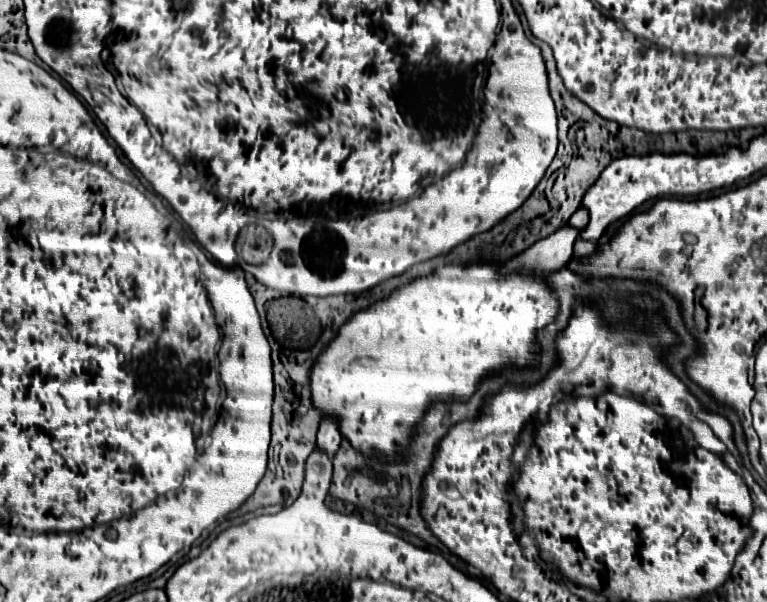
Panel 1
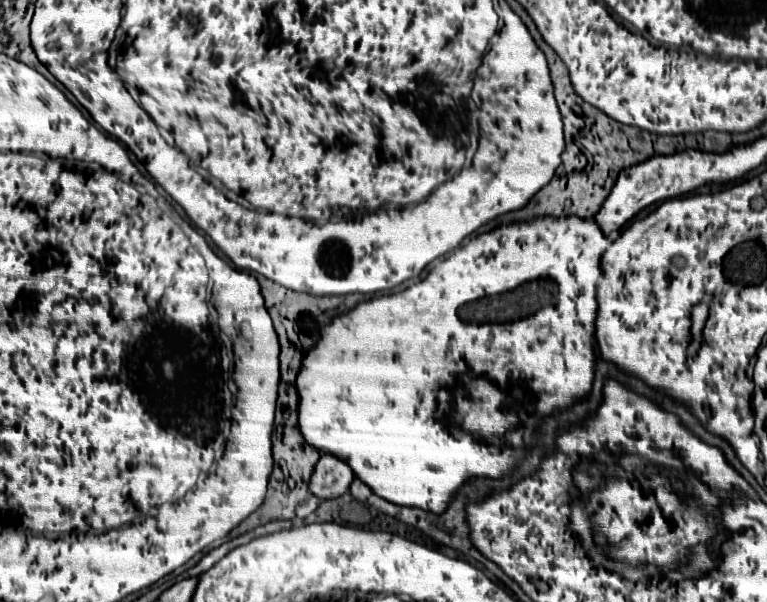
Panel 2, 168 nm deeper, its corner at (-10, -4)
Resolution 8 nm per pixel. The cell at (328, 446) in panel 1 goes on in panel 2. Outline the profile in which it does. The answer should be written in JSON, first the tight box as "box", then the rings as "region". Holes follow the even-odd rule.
{"box":[308,455,352,501],"region":[[[322,455],[310,477],[308,491],[322,501],[336,499],[350,489],[352,479],[352,469],[344,461],[330,455]]]}

